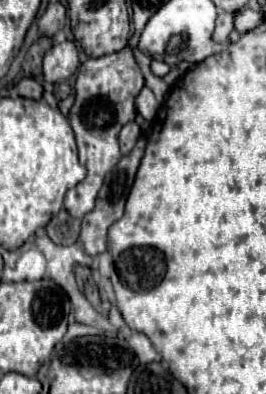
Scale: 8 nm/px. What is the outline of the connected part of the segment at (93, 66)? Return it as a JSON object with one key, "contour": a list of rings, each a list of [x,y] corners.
{"contour":[[[129,48],[101,58],[89,58],[79,66],[75,82],[75,104],[69,110],[69,122],[77,138],[79,162],[87,166],[87,176],[77,184],[79,194],[79,214],[89,212],[95,206],[97,192],[103,184],[107,172],[119,162],[119,132],[121,128],[135,120],[135,98],[141,92],[145,80]]]}

